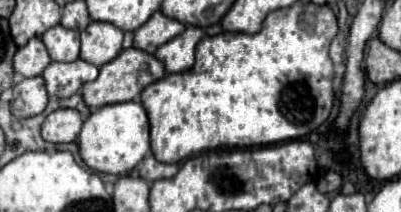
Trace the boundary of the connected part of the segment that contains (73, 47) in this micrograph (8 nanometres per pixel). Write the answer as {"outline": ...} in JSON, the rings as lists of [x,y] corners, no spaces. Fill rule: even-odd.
{"outline":[[[63,26],[49,28],[41,40],[45,42],[51,60],[57,62],[73,62],[79,58],[79,32]]]}

